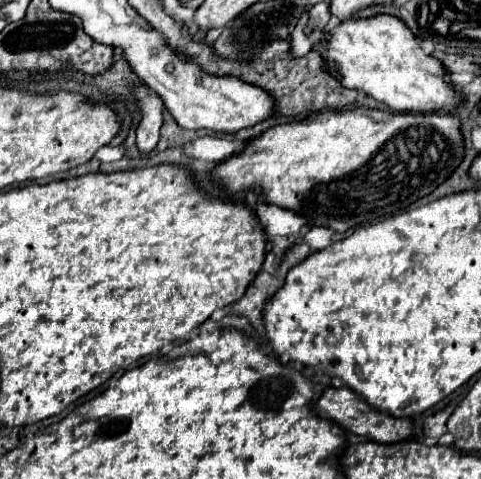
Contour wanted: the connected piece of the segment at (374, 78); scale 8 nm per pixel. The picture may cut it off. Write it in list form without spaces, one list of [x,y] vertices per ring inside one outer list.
[[[393,15],[347,19],[333,29],[321,29],[315,43],[327,43],[321,57],[329,67],[329,73],[337,77],[343,87],[363,91],[385,103],[391,111],[439,111],[463,103],[445,79],[443,65],[435,57],[425,55],[415,41],[415,35]]]

